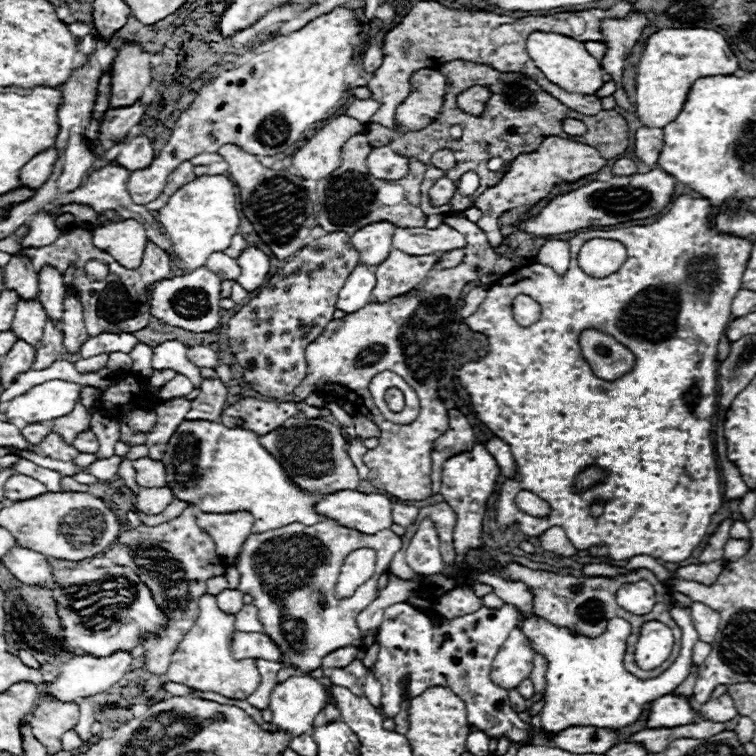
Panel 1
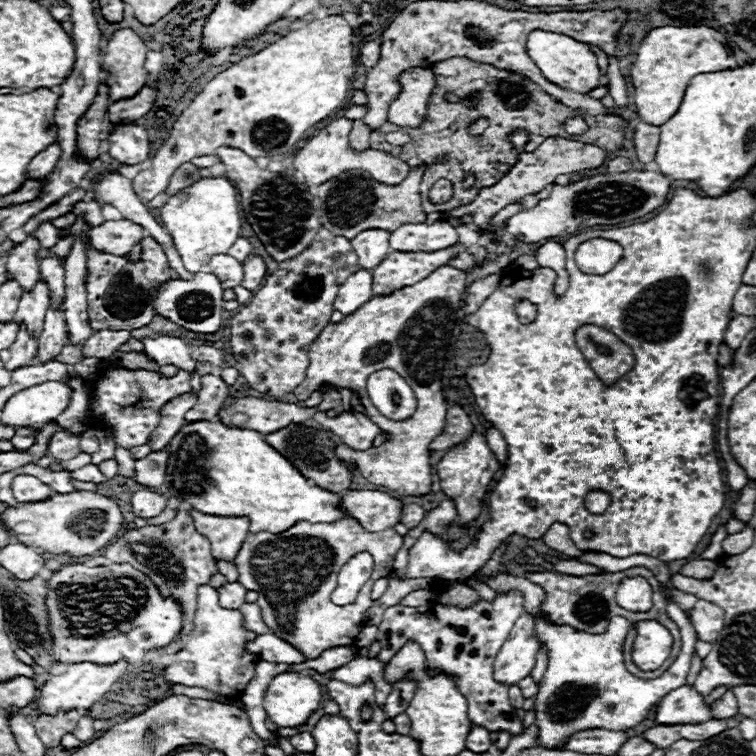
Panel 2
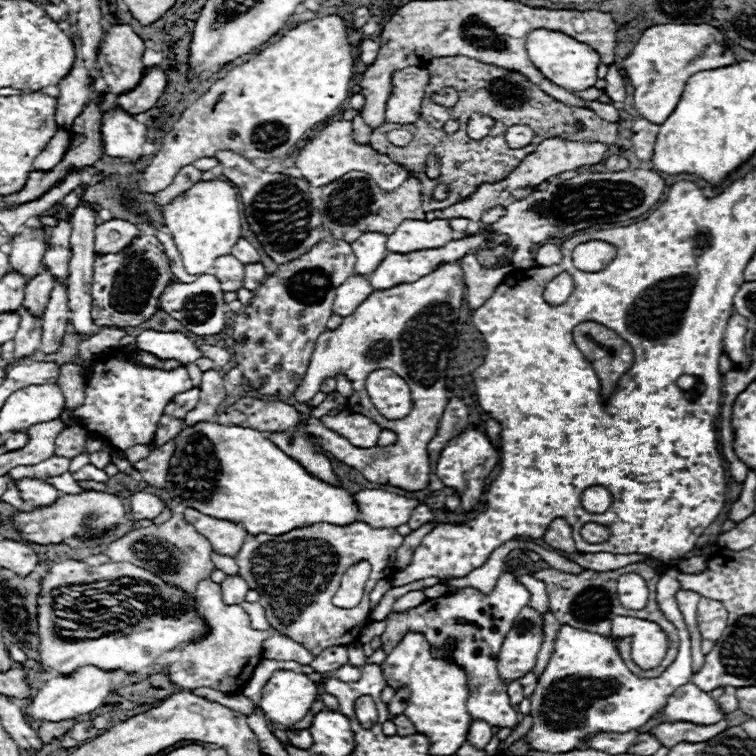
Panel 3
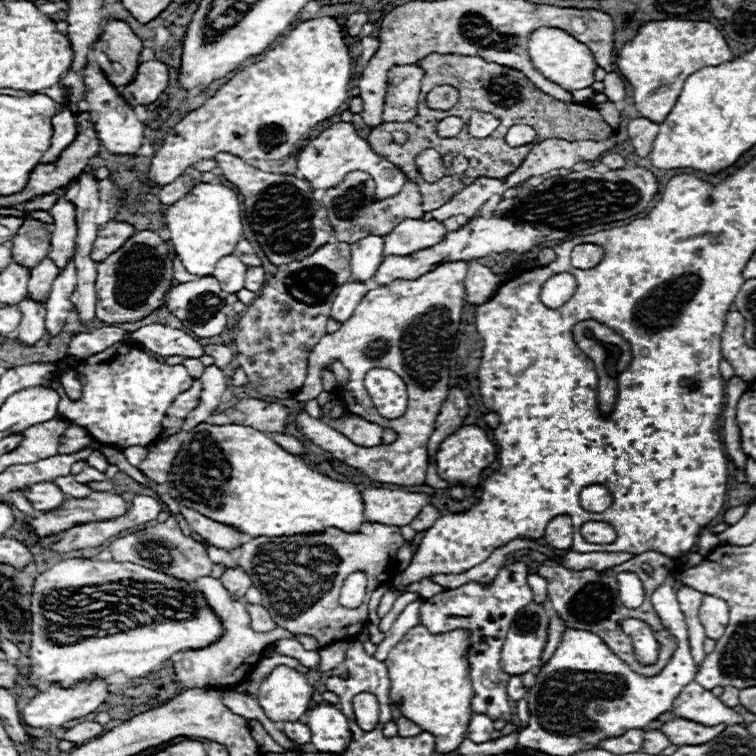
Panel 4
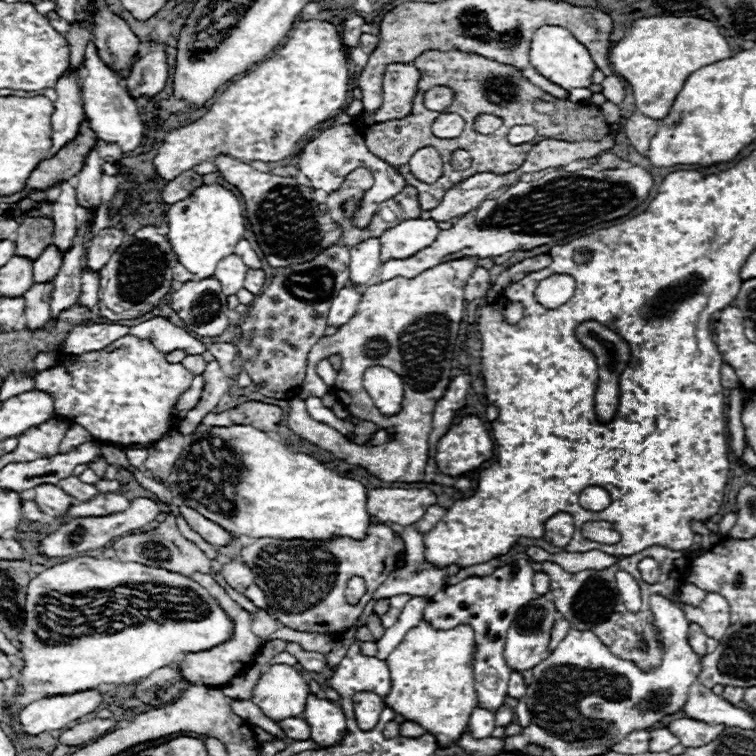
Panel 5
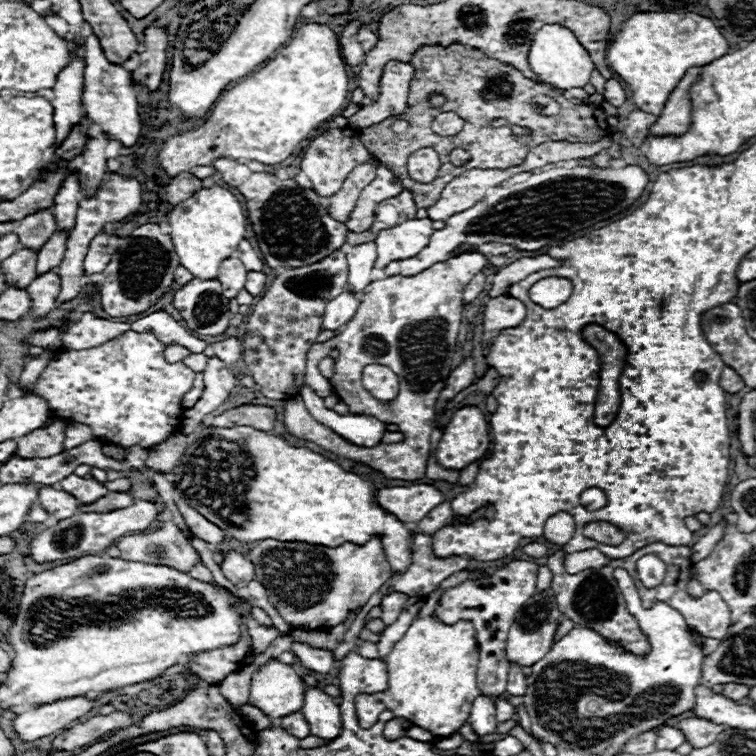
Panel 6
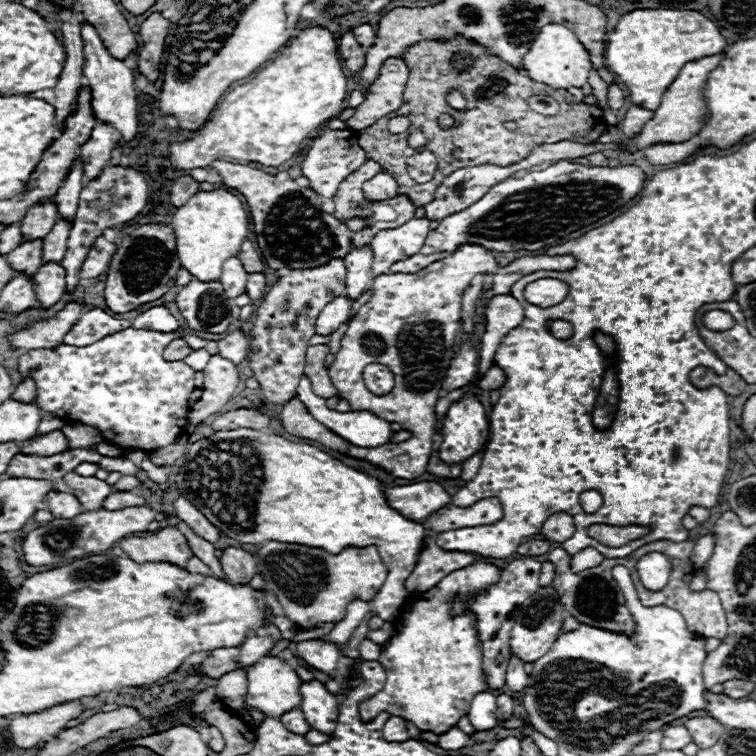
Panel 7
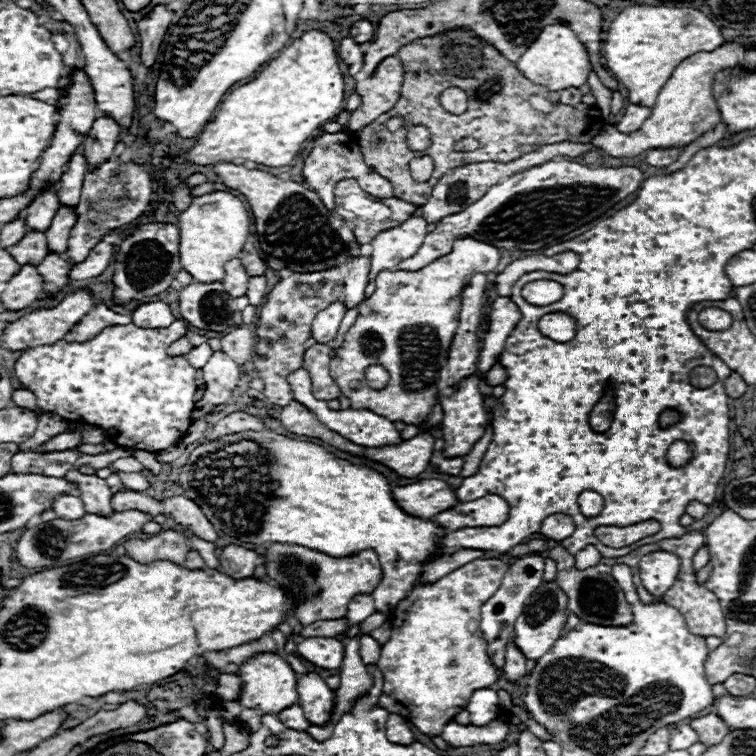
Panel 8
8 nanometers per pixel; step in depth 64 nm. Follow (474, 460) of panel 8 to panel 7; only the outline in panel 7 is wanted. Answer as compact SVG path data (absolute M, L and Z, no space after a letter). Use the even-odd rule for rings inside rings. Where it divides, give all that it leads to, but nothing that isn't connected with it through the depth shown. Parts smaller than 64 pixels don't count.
M484 448L480 452L476 452L476 456L470 457L462 464L462 474L460 474L462 480L470 480L478 472L480 460L482 460L482 452L484 452Z

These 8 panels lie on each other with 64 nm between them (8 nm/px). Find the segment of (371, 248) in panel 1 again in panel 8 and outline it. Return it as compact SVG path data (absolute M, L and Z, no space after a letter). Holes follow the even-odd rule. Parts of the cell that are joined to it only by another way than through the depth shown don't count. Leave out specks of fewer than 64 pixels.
M360 256L356 260L350 260L344 266L344 306L356 308L364 300L364 290L368 284L368 270L370 270L370 260L366 256Z

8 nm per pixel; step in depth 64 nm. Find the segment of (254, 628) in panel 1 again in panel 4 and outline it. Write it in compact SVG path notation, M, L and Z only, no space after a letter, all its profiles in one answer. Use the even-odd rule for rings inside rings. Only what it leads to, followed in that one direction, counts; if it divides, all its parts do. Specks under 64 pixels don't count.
M246 604L246 610L252 618L252 628L256 628L256 632L270 632L276 624L272 622L272 618L268 616L268 610L258 606L258 604Z

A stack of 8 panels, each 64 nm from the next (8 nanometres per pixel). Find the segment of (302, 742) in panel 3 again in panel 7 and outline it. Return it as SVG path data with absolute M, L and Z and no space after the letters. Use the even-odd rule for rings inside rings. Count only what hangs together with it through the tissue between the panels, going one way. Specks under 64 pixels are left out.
M294 708L294 710L286 712L286 714L282 714L282 716L280 716L280 722L282 722L290 732L296 732L296 734L306 734L306 732L310 730L310 724L306 722L306 718L304 718L304 714L302 714L300 708Z

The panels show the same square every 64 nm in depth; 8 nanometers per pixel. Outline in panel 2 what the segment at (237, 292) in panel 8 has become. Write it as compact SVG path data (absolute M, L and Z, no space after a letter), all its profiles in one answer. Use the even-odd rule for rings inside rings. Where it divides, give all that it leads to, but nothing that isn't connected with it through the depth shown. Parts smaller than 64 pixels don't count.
M216 254L210 260L208 270L218 276L218 280L224 284L224 290L226 288L236 288L240 284L240 276L244 276L242 262L238 262L236 258L232 258L228 254Z

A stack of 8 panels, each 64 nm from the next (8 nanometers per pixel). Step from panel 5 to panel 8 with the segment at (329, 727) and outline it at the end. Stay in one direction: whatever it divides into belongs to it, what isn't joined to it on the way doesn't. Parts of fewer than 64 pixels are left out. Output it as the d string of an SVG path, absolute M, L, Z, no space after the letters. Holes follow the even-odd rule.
M308 672L298 676L296 690L304 716L308 716L312 724L326 724L334 708L334 692L328 688L328 684L316 672Z

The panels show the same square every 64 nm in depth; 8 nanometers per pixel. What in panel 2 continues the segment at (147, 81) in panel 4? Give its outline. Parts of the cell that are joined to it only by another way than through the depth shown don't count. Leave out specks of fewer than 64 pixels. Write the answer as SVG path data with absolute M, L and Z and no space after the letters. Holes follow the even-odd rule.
M144 86L138 96L132 96L130 100L118 100L114 102L108 112L110 112L110 122L136 122L138 118L142 118L152 106L154 106L154 100L156 100L156 94L158 94L158 88L150 88L150 86Z

